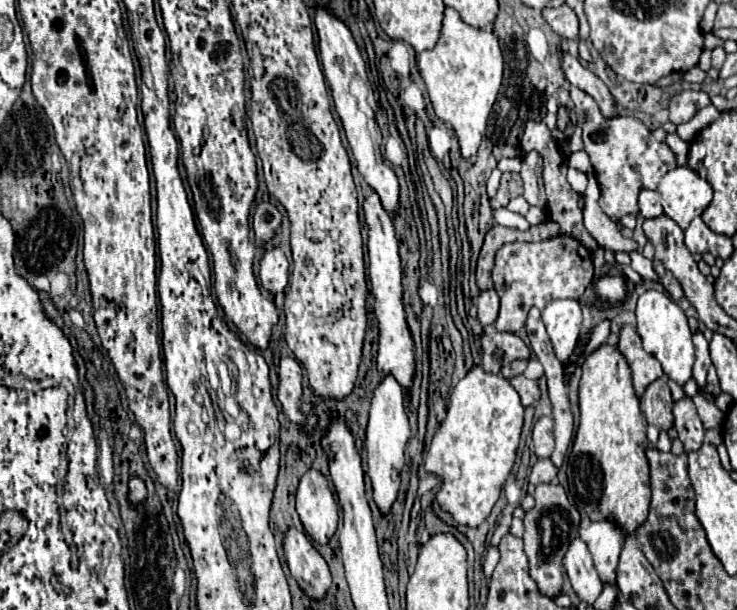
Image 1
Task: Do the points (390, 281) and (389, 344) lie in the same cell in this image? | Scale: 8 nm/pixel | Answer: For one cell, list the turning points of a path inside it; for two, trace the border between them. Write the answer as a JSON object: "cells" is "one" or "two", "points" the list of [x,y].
{"cells":"one","points":[[384,291]]}

